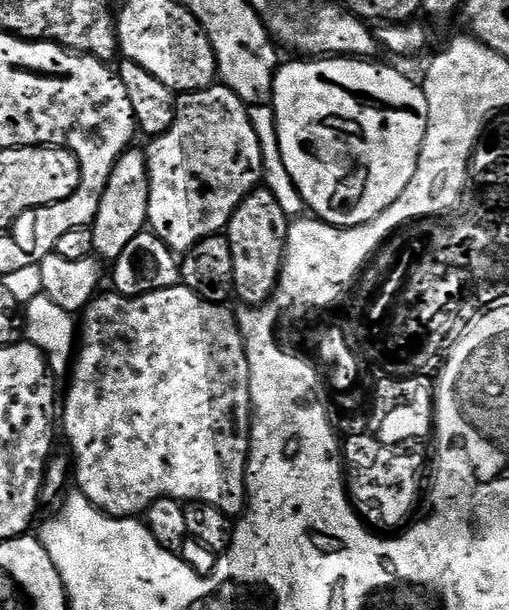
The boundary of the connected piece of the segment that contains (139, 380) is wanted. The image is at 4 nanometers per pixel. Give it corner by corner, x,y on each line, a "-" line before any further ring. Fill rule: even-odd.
186,286
171,287
170,289
158,289
154,293
146,293
145,295
135,295
134,297
126,297
115,293
97,294
96,298
84,308
82,312
82,322
78,327
78,350
74,356
74,362
70,368
70,380
72,384
68,387
68,396
62,399
62,419
64,415
64,435
68,438
67,450
70,452
71,462
74,464
74,483
75,486
87,497
93,507
97,507
99,511
105,511
108,515
113,515
119,519
130,519
140,517
147,512
148,507
154,501
159,499
179,499
184,503
209,503
218,509
222,509
226,514
239,517
244,514
246,504
248,502
248,492
246,484
248,482
248,440
252,438
252,374
250,373
250,365
246,357
246,345
244,338
240,332
240,324
235,314
231,315
229,309
222,303
211,303
202,297
198,297
198,293
194,293

